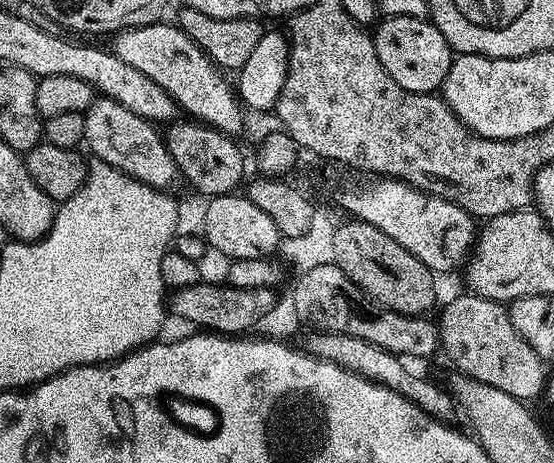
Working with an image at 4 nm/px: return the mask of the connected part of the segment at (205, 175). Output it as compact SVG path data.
M177 120L164 131L165 145L175 160L178 175L186 178L204 196L228 194L236 191L245 174L245 158L230 135L214 130L196 120Z

